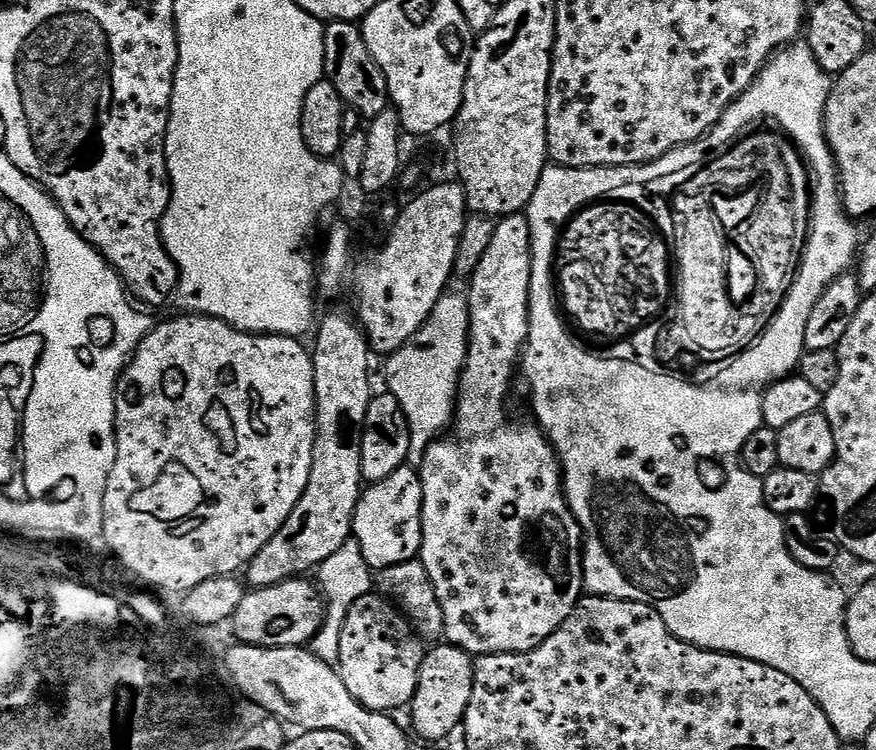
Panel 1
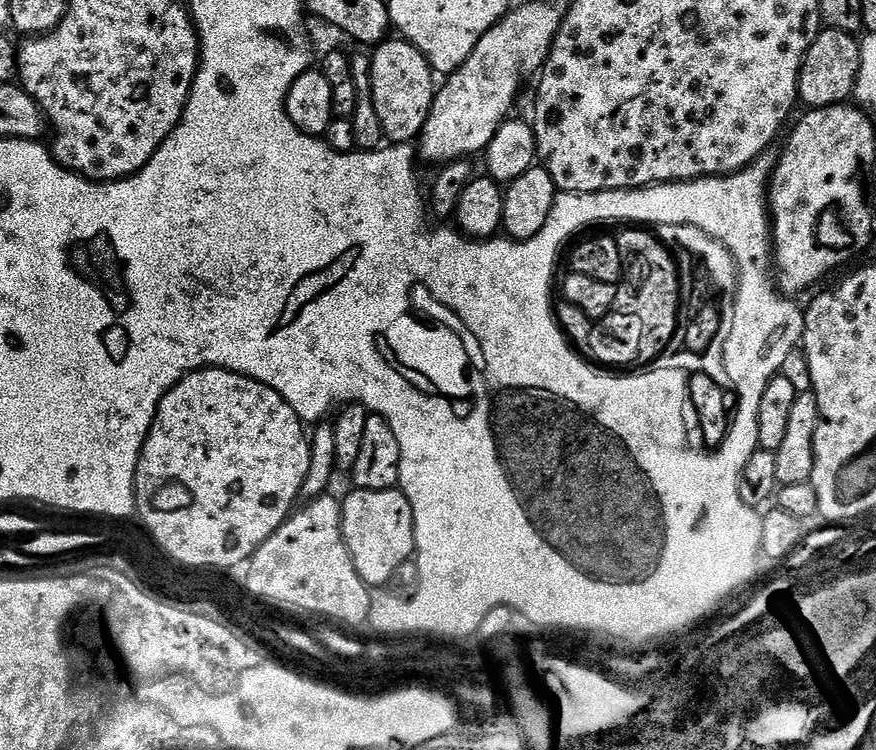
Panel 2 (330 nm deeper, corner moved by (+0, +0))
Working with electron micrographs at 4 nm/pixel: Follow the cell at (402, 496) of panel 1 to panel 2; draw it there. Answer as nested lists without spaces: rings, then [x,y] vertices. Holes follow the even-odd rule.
[[[356,488],[340,505],[342,534],[348,547],[358,578],[369,589],[383,589],[391,585],[395,572],[403,563],[411,561],[416,551],[414,510],[404,493],[390,490],[362,490]]]

